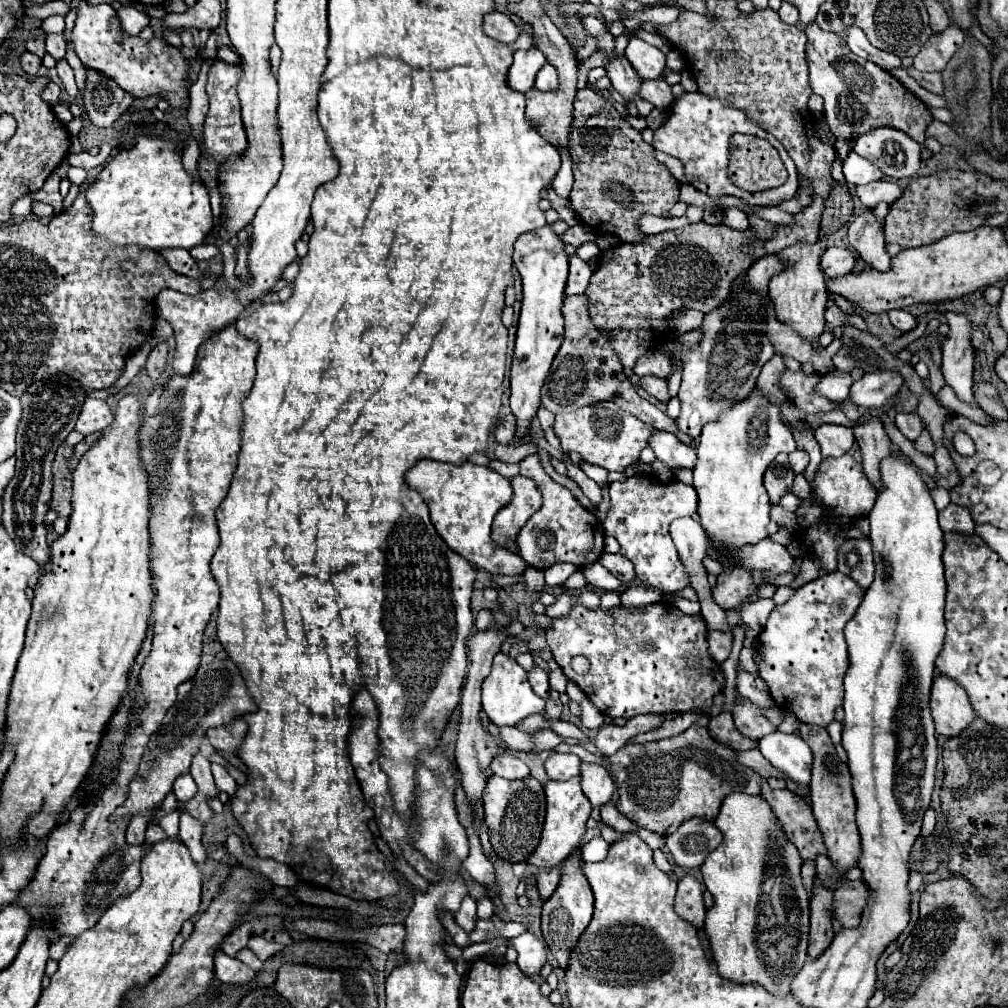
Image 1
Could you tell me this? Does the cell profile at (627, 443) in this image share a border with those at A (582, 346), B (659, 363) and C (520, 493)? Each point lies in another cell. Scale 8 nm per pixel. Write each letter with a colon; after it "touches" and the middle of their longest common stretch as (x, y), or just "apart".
A: touches (617, 404)
B: apart
C: apart

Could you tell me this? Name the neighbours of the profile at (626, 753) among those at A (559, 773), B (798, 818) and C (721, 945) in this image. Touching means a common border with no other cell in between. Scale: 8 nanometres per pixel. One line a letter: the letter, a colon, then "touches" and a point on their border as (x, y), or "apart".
A: touches (570, 753)
B: touches (760, 786)
C: touches (728, 794)

